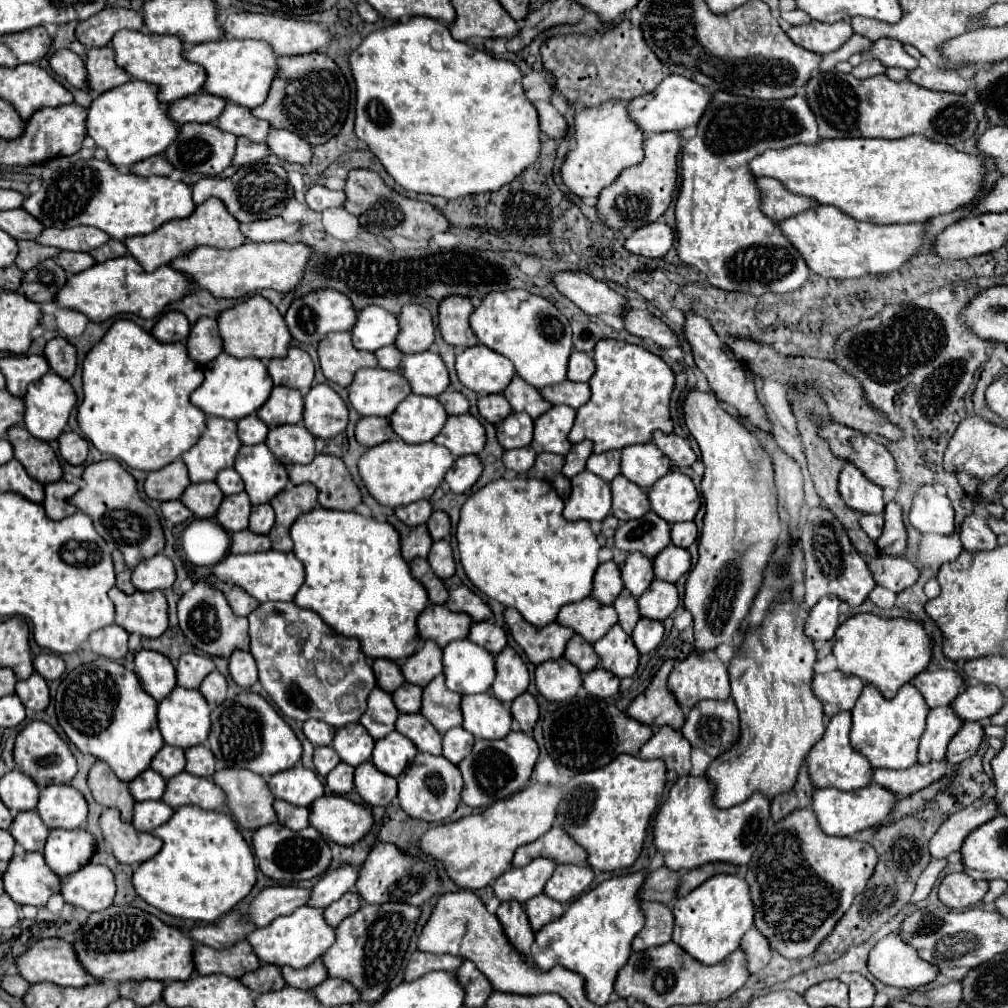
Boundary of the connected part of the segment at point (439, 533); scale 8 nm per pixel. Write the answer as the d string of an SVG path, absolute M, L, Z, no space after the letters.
M436 510L430 516L430 520L428 520L426 526L430 530L432 540L444 540L450 534L450 518L444 512L440 512L440 510Z

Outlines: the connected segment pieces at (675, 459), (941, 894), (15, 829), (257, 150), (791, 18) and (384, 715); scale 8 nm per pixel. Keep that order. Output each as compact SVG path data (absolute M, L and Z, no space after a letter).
M656 430L652 434L652 442L658 446L658 450L662 450L672 460L672 464L680 468L692 466L696 462L696 454L692 452L690 444L676 434L662 434Z
M956 872L956 874L944 876L938 888L938 898L946 908L964 910L982 902L988 888L990 886L986 880L974 880L964 872Z
M18 812L10 826L10 834L26 852L42 852L48 838L48 828L42 824L38 812Z
M238 138L238 148L236 148L236 156L232 162L236 166L244 166L244 164L252 164L252 162L262 160L268 154L270 154L270 148L266 148L266 144L256 144L252 140Z
M792 10L792 12L780 12L780 18L790 22L790 24L806 24L810 16L806 16L802 10Z
M374 688L374 692L368 696L368 708L360 718L360 724L366 728L366 732L370 732L370 736L374 736L374 740L380 740L394 730L396 718L398 710L392 696L380 688Z

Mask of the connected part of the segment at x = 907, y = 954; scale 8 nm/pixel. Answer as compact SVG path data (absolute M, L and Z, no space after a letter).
M888 934L872 948L868 968L878 980L896 988L918 988L938 976L938 966L926 964L898 934Z

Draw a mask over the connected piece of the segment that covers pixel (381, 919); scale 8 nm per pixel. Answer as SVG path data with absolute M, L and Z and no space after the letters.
M362 904L358 912L338 924L336 942L322 956L328 976L352 982L360 990L360 998L366 1002L380 1000L400 970L420 914L420 908L410 904Z

